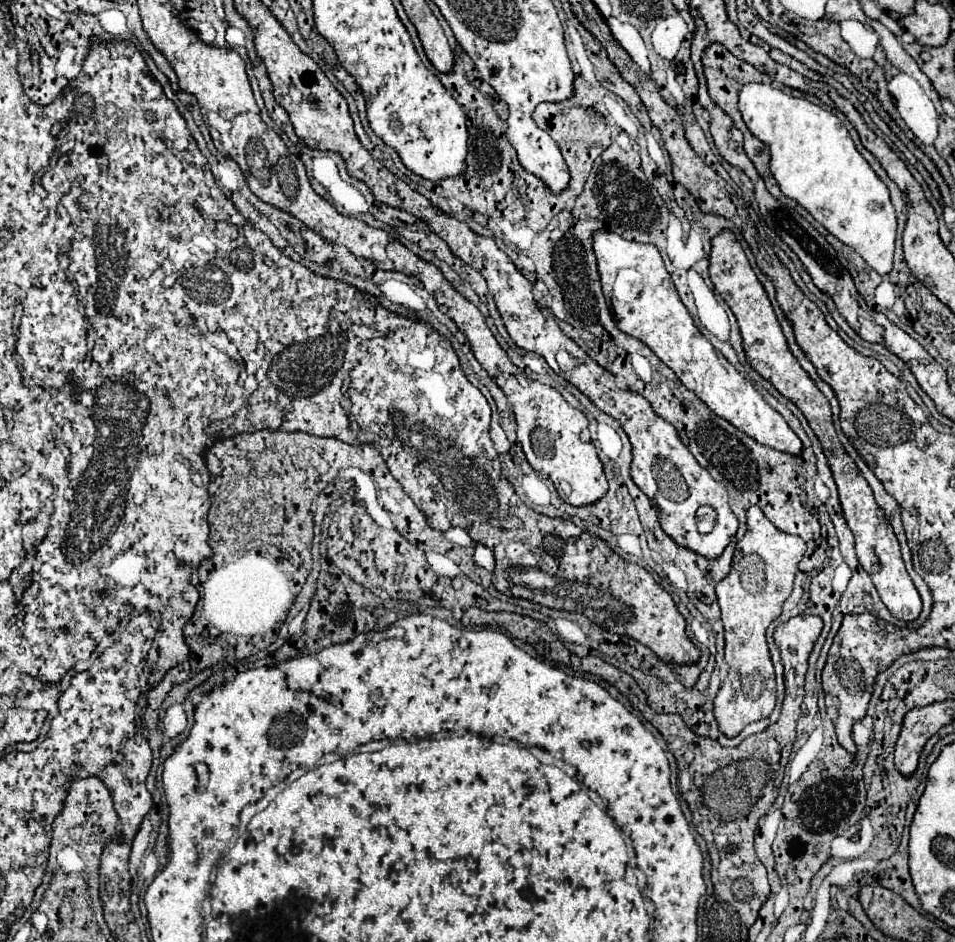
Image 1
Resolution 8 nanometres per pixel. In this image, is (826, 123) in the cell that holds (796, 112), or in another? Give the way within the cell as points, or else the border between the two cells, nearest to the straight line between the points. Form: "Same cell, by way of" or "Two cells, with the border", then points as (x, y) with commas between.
Same cell, by way of (811, 118)

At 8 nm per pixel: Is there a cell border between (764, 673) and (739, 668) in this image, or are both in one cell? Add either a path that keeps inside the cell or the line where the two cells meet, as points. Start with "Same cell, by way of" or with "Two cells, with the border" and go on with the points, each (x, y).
Same cell, by way of (755, 662)

